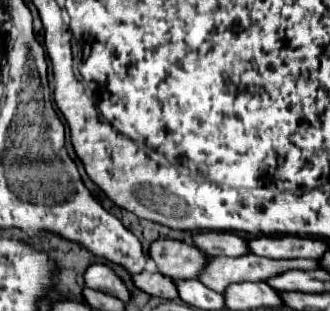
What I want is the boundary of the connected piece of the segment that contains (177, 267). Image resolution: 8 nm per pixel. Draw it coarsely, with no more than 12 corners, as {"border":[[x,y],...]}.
{"border":[[154,240],[148,254],[172,280],[198,278],[206,254],[180,240]]}

